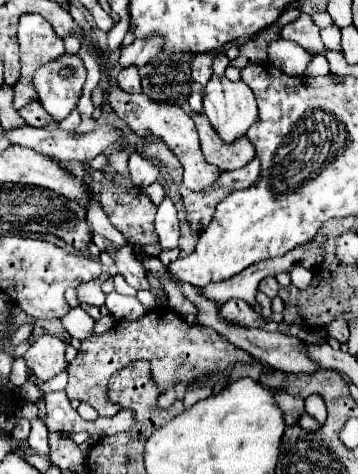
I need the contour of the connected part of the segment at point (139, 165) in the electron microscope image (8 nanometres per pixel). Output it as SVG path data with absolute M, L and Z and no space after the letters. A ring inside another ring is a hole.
M134 153L130 155L130 161L128 161L128 171L130 171L130 179L132 179L132 185L134 187L146 187L146 185L152 185L156 179L158 179L158 165L146 157L142 157L140 153Z

